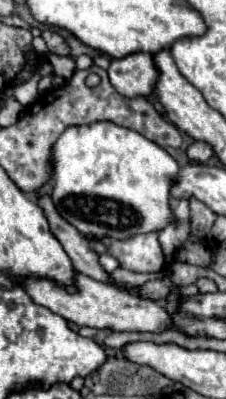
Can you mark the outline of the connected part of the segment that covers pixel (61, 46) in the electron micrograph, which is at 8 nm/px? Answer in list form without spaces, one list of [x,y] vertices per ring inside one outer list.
[[[44,30],[44,40],[46,40],[46,46],[48,46],[48,52],[50,52],[50,54],[70,56],[70,48],[68,48],[68,44],[64,42],[64,38],[62,38],[58,32]]]

